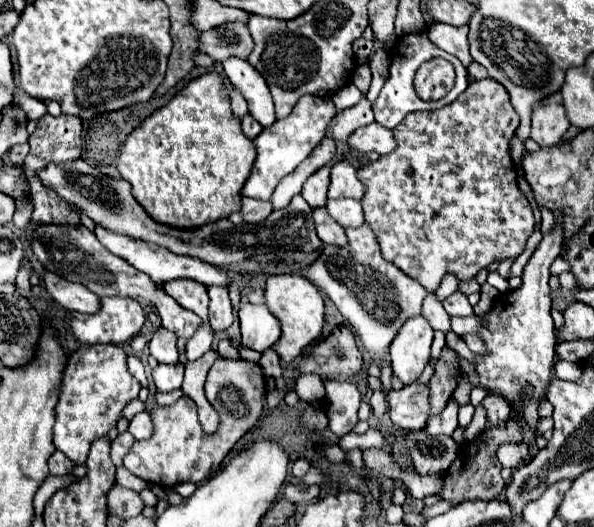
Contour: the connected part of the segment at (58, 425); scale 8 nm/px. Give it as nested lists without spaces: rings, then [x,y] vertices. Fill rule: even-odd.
[[[95,344],[89,348],[79,348],[69,356],[61,398],[57,404],[57,420],[53,426],[53,444],[71,462],[85,464],[89,446],[93,440],[107,436],[115,428],[117,420],[123,416],[125,404],[137,398],[141,384],[127,370],[127,354],[115,344]]]

